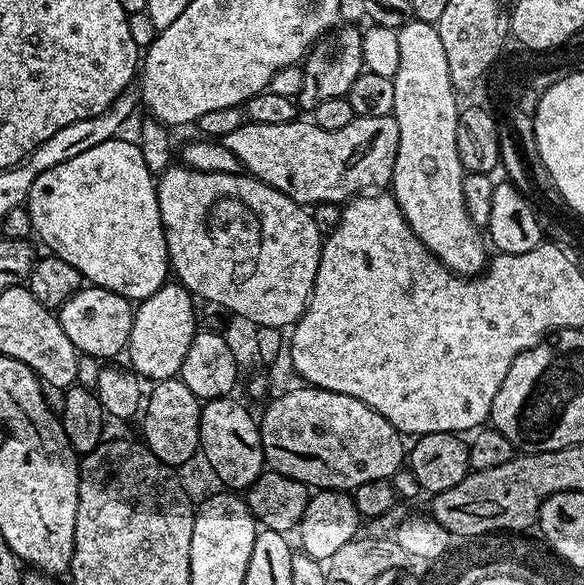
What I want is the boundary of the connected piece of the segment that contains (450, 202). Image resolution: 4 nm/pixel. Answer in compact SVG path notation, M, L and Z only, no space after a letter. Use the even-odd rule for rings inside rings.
M412 19L398 29L398 74L392 77L392 85L394 106L391 116L398 122L400 141L398 154L394 158L391 195L396 197L410 230L422 242L422 246L426 246L426 250L430 250L457 276L479 276L490 259L490 252L486 247L485 233L476 228L474 222L470 222L470 214L466 214L466 206L462 202L465 170L462 158L458 158L458 91L452 85L449 63L446 62L445 49L435 24Z

